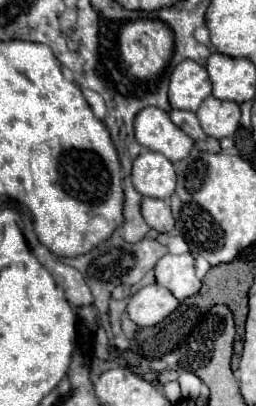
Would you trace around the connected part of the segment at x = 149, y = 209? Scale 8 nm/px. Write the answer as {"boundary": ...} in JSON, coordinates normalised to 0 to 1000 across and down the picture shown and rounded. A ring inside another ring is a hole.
{"boundary":[[[566,485],[551,495],[551,525],[559,525],[559,539],[566,549],[621,569],[621,574],[660,574],[684,554],[676,544],[676,525],[668,525],[668,510],[645,490],[590,490],[590,485]]]}

